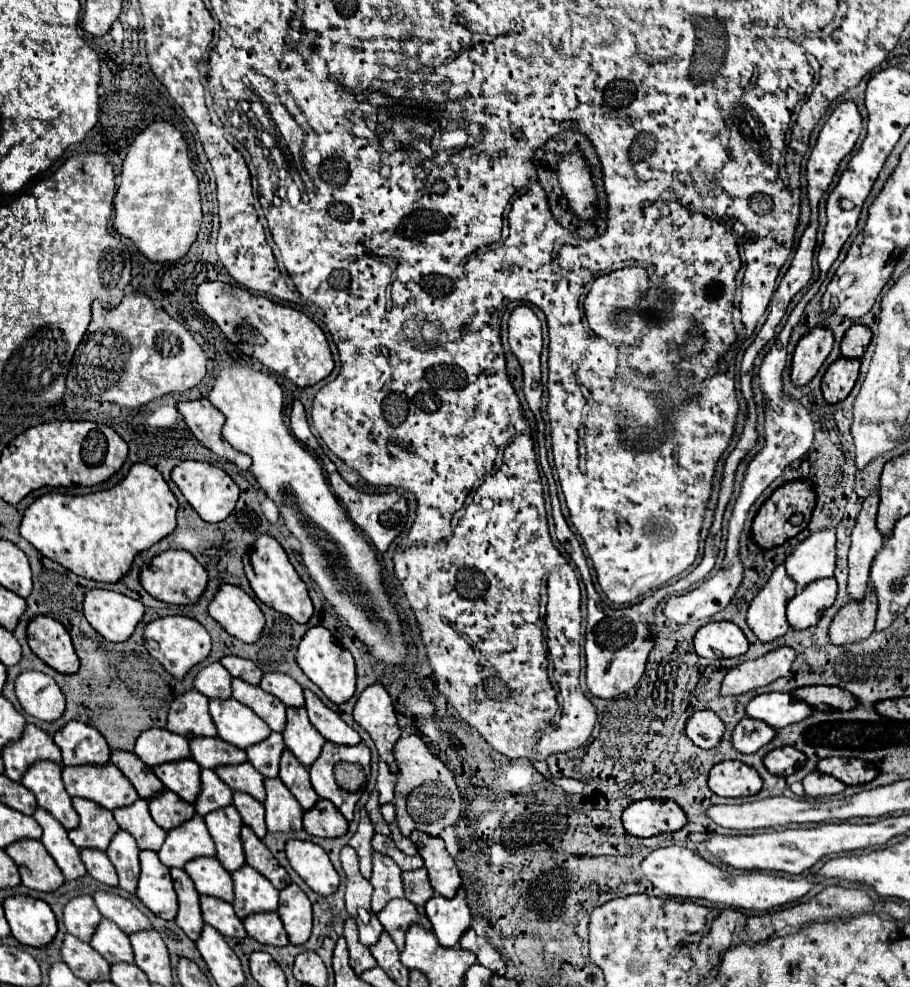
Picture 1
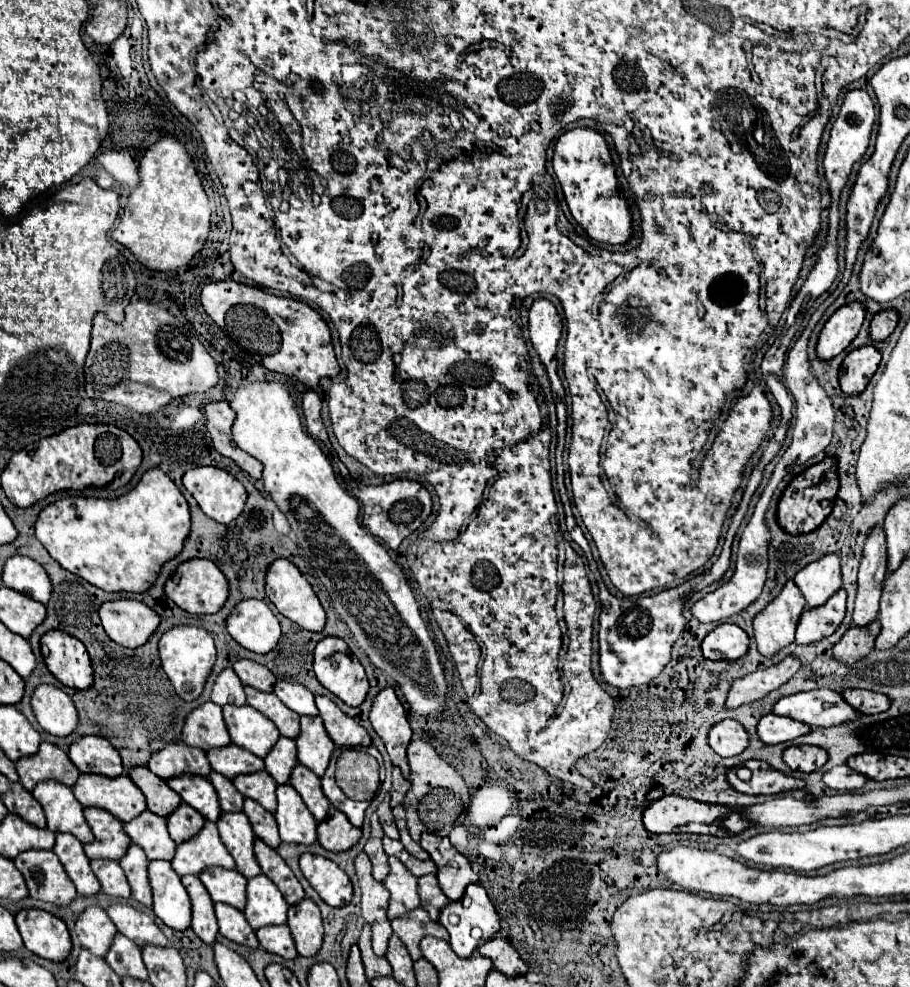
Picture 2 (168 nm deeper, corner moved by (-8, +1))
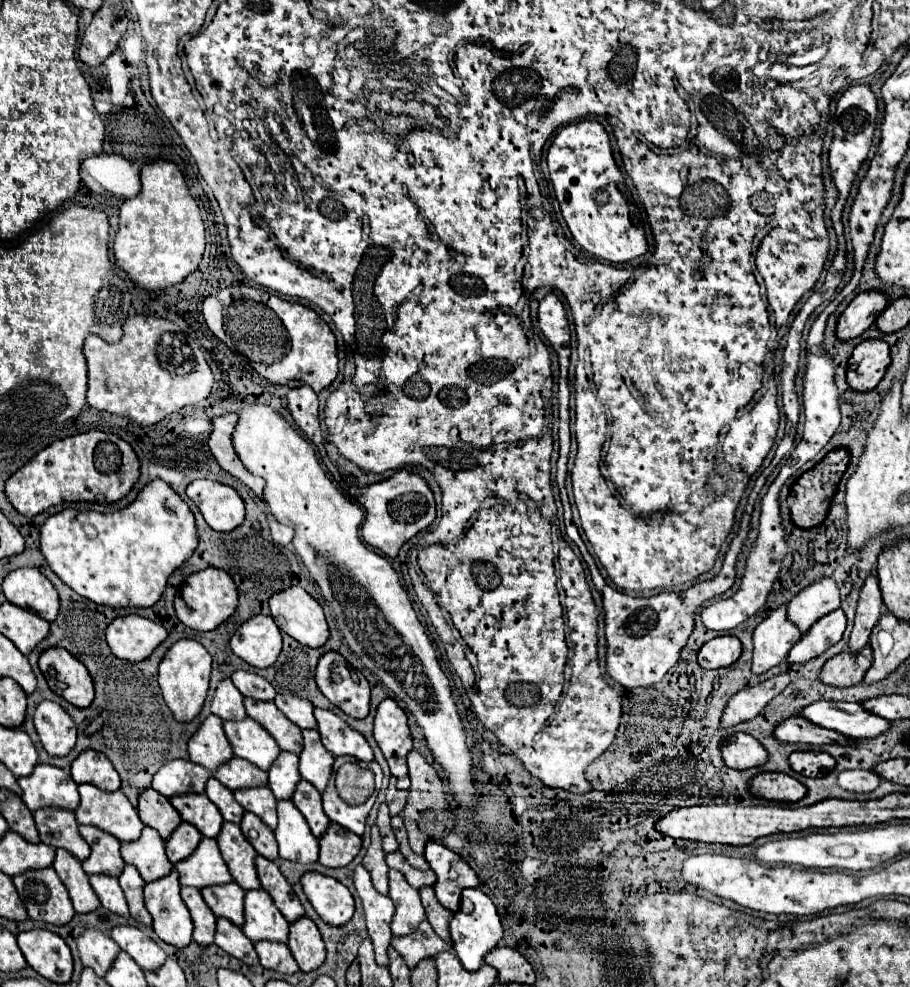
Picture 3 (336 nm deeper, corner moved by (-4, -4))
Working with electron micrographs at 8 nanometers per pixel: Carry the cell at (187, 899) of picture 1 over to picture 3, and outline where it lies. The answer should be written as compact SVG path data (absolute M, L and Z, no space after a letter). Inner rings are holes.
M183 886L181 888L181 896L183 902L187 904L191 918L193 918L193 940L201 946L209 946L213 944L213 936L215 936L215 914L211 912L211 908L205 904L201 892L197 888L191 886Z

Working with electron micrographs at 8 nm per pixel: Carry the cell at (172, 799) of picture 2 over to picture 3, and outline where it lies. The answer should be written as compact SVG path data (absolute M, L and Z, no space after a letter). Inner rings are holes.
M153 788L141 790L137 810L139 810L143 824L155 828L165 840L181 824L179 812L175 812L171 802L165 796L161 796L159 792L155 792Z

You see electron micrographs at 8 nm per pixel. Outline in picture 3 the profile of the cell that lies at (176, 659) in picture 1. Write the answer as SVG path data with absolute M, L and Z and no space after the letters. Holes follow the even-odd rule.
M185 638L175 642L163 656L159 664L159 686L163 692L165 704L171 708L175 720L179 722L189 722L193 720L203 706L203 700L207 696L209 688L209 674L211 674L211 654L203 644Z

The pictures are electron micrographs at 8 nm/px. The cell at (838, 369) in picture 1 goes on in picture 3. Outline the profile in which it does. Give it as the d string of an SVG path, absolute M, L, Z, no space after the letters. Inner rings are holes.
M865 340L849 358L847 366L847 384L855 392L869 392L873 390L879 380L883 378L889 366L889 348L881 340Z

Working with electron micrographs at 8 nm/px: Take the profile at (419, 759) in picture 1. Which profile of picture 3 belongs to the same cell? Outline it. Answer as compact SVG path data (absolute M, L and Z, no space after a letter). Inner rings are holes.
M411 750L407 754L407 764L411 788L407 806L401 816L409 834L411 850L415 854L423 854L427 836L423 836L423 828L419 828L419 812L423 812L423 808L447 808L447 794L443 788L443 780L435 772L435 768L417 750Z

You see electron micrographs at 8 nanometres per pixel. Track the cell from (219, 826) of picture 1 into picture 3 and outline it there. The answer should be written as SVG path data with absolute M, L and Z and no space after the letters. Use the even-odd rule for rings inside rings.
M225 822L217 836L217 844L223 854L223 860L229 866L233 880L245 890L259 888L261 882L257 878L257 870L255 870L255 862L253 862L257 852L249 844L249 840L243 836L241 828L237 824Z

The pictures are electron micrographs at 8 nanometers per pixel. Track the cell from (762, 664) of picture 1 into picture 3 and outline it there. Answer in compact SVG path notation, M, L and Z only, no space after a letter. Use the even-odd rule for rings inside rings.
M777 674L769 680L755 684L755 686L739 690L737 694L733 694L729 698L725 712L723 712L723 718L721 718L721 726L729 728L729 726L735 726L743 720L755 718L763 710L763 706L771 698L775 698L789 682L791 682L789 674Z

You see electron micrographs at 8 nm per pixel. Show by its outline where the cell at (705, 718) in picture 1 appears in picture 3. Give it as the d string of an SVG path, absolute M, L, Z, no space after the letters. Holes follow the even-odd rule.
M735 732L735 734L723 738L721 756L729 768L745 770L745 768L765 764L767 750L753 736L743 734L743 732Z

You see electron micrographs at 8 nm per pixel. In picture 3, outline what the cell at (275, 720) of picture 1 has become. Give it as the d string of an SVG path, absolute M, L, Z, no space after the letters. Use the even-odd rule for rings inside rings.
M245 698L247 716L257 720L279 744L281 750L289 750L299 754L303 748L301 728L293 724L273 702L259 702L253 698Z

